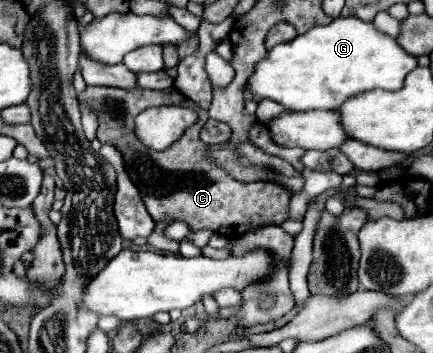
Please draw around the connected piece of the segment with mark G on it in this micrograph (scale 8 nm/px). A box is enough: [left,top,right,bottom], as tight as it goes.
[246,18,416,110]

